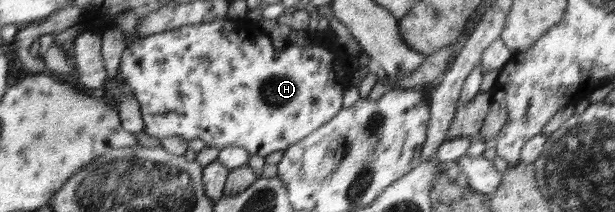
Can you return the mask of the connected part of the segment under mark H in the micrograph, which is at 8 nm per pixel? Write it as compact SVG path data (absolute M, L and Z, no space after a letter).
M228 18L217 19L210 23L183 25L172 31L149 35L128 45L121 55L119 75L126 82L126 86L132 90L132 95L141 108L144 122L143 133L146 135L152 135L159 139L168 137L168 135L178 135L186 143L200 139L206 146L217 147L219 150L228 146L238 146L246 149L250 156L266 157L274 151L288 149L294 143L300 142L312 131L316 131L318 127L328 123L340 109L343 109L342 95L344 95L344 91L342 91L342 85L336 81L339 73L339 61L335 57L332 57L328 51L290 51L290 55L288 55L288 49L284 51L284 57L282 57L282 50L276 51L274 46L270 40L270 33L263 33L261 30L250 34L246 27L232 30L232 23L228 21Z

